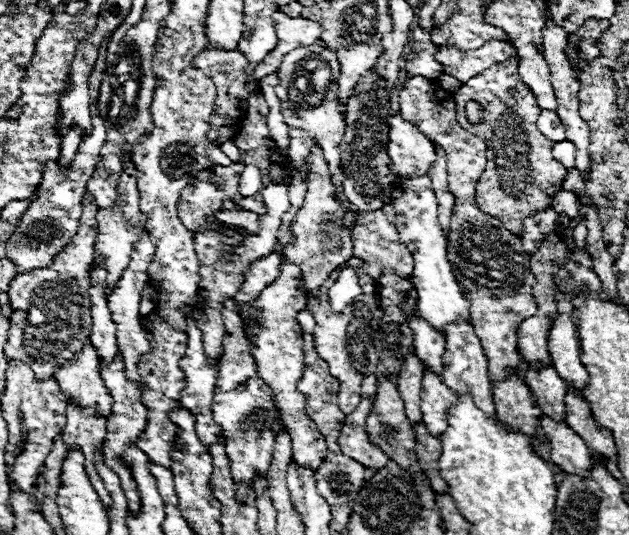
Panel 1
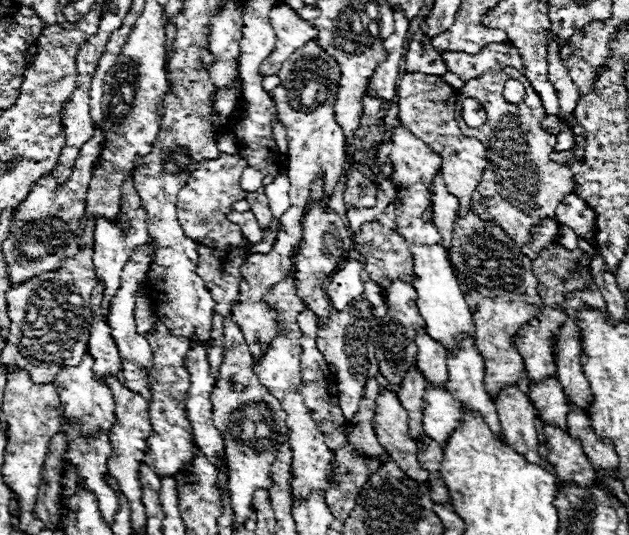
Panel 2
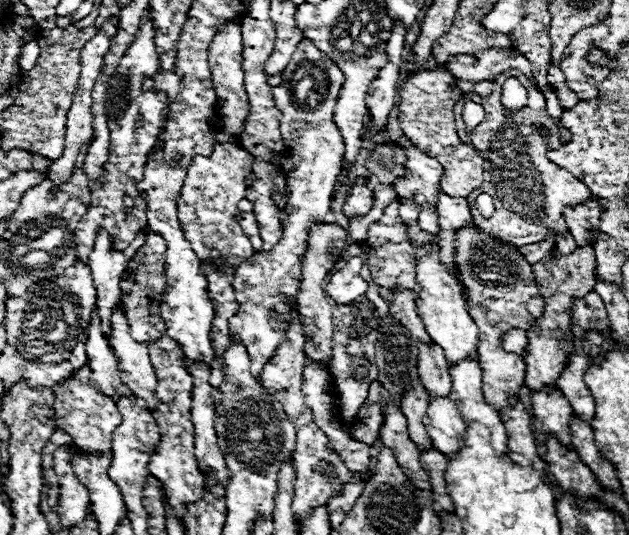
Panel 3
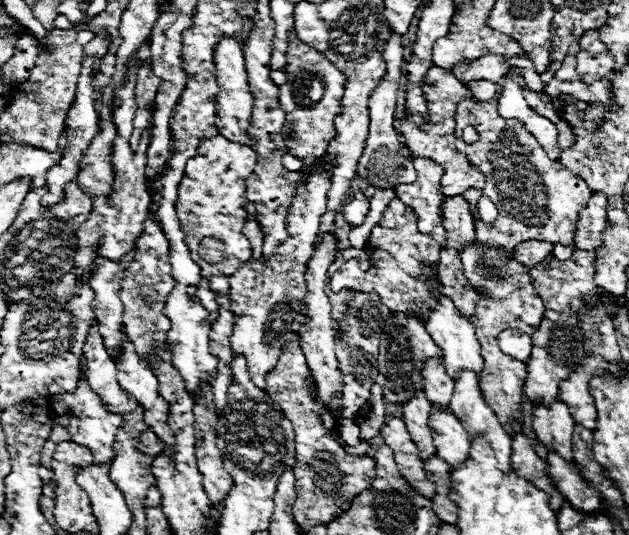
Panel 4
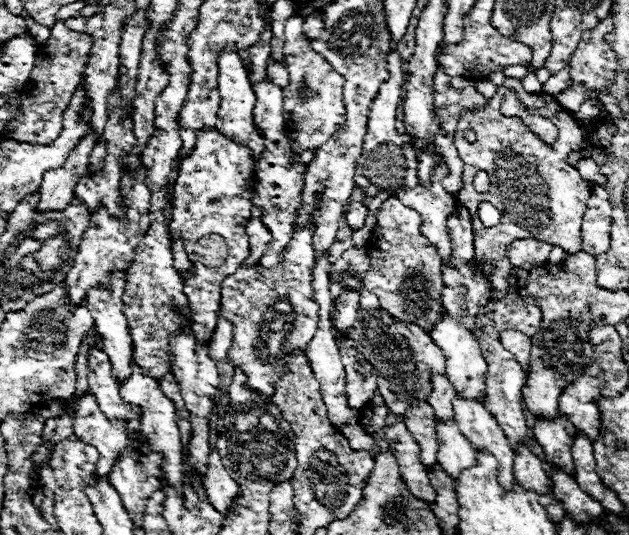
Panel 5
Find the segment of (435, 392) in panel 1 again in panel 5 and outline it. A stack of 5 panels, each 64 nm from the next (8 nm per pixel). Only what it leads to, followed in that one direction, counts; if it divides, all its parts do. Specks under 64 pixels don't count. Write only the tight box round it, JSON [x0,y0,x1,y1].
[436,420,476,478]

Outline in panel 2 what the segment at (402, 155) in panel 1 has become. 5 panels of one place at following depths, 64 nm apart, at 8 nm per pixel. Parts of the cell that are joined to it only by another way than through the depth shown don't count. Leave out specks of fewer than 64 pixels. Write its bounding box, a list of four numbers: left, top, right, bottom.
[388,120,442,186]

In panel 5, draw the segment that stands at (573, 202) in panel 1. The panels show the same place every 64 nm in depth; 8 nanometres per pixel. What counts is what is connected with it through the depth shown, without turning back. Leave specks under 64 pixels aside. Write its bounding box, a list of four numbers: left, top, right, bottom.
[580,188,612,256]

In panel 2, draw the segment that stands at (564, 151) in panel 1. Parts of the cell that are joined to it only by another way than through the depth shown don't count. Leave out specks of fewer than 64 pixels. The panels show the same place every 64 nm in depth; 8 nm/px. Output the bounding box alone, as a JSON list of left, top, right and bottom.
[555,117,575,151]

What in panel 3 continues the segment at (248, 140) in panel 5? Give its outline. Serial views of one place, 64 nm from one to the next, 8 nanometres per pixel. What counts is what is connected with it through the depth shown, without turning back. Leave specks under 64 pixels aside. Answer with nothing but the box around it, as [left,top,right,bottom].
[208,20,248,138]

